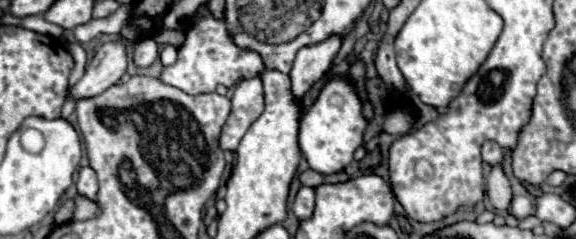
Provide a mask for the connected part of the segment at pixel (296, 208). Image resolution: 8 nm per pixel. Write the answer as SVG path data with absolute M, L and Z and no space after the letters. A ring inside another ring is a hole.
M302 186L298 190L294 206L292 206L292 212L296 214L298 220L308 220L312 216L312 212L314 212L314 188Z

